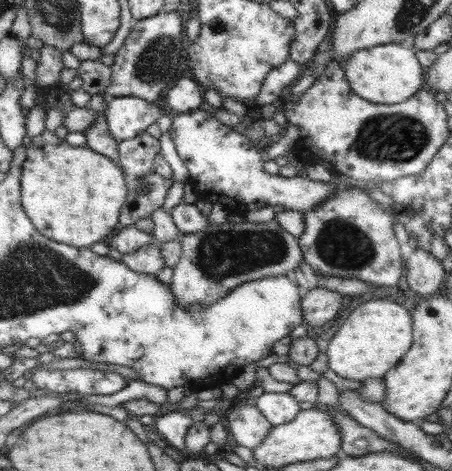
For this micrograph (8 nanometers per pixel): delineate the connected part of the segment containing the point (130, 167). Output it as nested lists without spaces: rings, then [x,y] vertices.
[[[148,132],[118,142],[118,165],[136,178],[154,174],[154,158],[160,152],[160,140]]]

